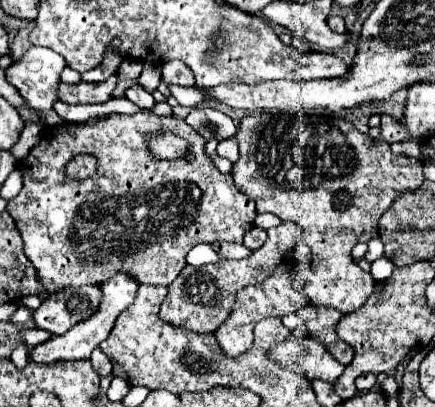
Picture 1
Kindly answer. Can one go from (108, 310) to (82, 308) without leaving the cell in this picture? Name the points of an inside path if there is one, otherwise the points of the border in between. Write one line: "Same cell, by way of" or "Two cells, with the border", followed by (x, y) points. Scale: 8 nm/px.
Two cells, with the border (53, 335), (65, 334), (68, 330), (72, 329), (72, 326), (78, 325), (78, 322), (86, 321), (98, 310), (100, 298), (102, 297), (101, 286)

